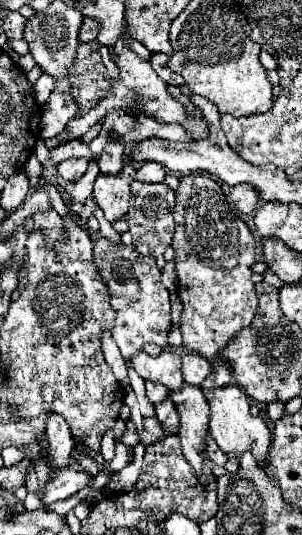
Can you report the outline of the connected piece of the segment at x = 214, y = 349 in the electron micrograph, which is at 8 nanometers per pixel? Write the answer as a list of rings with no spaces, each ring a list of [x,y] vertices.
[[[191,174],[183,176],[179,182],[179,188],[175,190],[177,204],[175,204],[175,236],[173,236],[173,248],[175,248],[175,272],[179,278],[179,298],[183,302],[183,314],[181,314],[181,332],[183,332],[183,346],[189,352],[195,352],[209,360],[211,374],[203,380],[201,388],[213,388],[213,386],[225,386],[231,384],[231,364],[227,358],[223,358],[223,350],[227,348],[229,340],[251,324],[255,310],[257,310],[257,294],[255,284],[251,280],[253,264],[257,262],[257,242],[245,220],[239,216],[239,212],[229,204],[227,196],[223,194],[223,188],[217,180],[213,180],[207,174]]]

